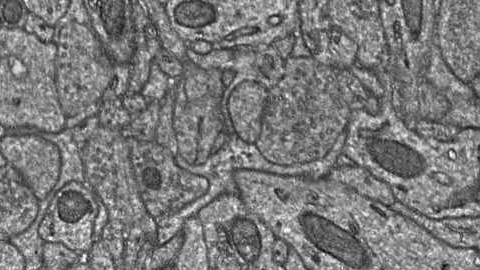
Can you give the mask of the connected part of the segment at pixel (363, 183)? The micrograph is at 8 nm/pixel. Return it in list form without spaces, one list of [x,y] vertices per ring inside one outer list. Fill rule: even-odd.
[[[335,166],[327,178],[341,182],[360,195],[391,206],[396,198],[388,184],[374,177],[366,168],[360,166]]]

